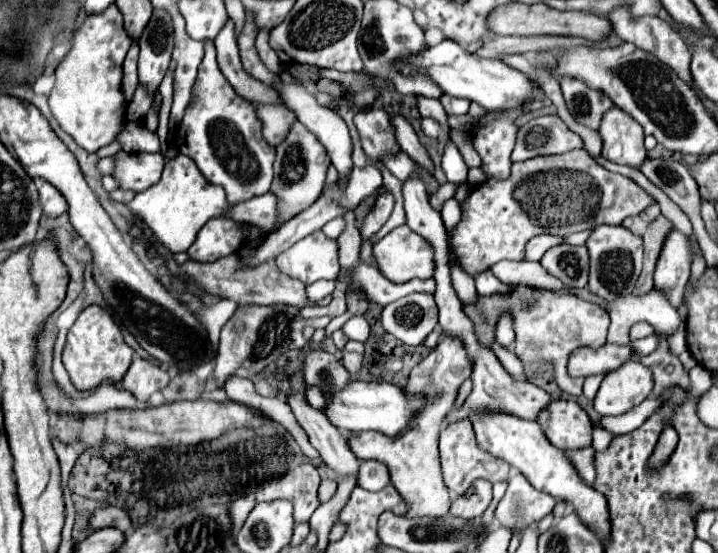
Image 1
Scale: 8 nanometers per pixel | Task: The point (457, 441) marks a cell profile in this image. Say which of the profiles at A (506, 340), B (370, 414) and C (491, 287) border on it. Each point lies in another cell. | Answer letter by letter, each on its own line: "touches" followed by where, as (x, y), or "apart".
A: apart
B: apart
C: apart

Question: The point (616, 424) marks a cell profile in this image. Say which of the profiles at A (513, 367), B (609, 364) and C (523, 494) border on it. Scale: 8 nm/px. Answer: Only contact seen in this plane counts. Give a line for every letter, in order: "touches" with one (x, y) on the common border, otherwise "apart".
A: apart
B: apart
C: apart

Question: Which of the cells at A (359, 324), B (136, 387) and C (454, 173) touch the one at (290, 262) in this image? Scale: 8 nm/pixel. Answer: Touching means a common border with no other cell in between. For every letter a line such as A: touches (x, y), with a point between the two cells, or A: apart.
A: apart
B: apart
C: apart

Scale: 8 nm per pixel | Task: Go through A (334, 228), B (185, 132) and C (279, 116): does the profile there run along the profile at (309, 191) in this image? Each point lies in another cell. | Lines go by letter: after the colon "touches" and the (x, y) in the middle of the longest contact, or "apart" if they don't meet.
A: apart
B: touches (272, 168)
C: touches (286, 133)

